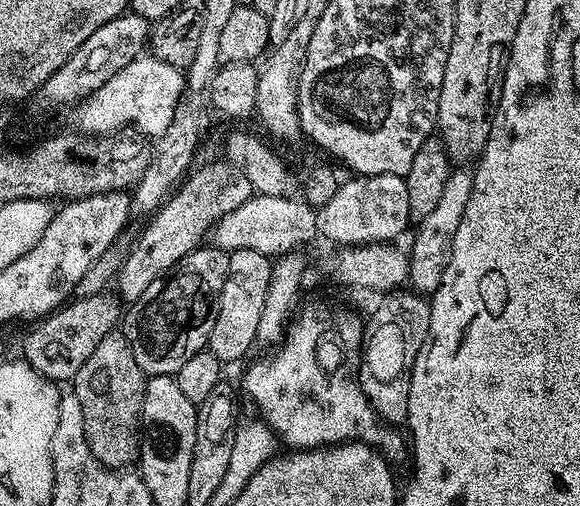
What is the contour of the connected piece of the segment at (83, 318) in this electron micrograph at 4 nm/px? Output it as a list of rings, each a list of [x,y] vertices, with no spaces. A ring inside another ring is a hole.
[[[116,294],[74,298],[51,315],[45,316],[21,343],[23,359],[35,370],[52,381],[71,381],[83,369],[87,357],[95,353],[99,341],[107,337],[122,322],[123,303]]]

